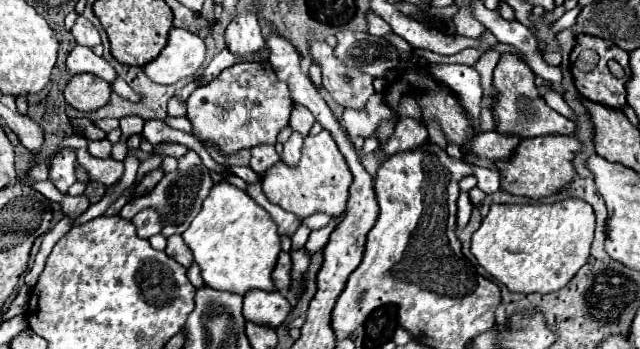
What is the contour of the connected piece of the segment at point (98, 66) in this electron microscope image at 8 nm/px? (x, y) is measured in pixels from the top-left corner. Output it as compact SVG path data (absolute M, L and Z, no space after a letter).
M76 45L70 53L68 53L68 59L66 59L66 67L68 67L68 73L70 75L80 75L80 73L92 73L92 75L98 75L100 79L112 83L116 73L112 69L112 65L108 61L104 61L102 57L94 55L94 51L90 47L82 47L82 45Z

